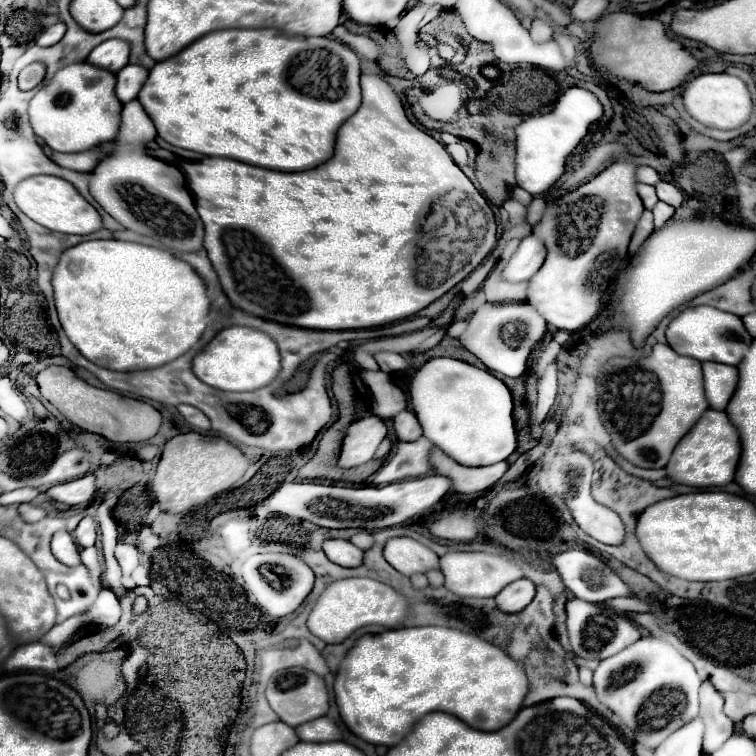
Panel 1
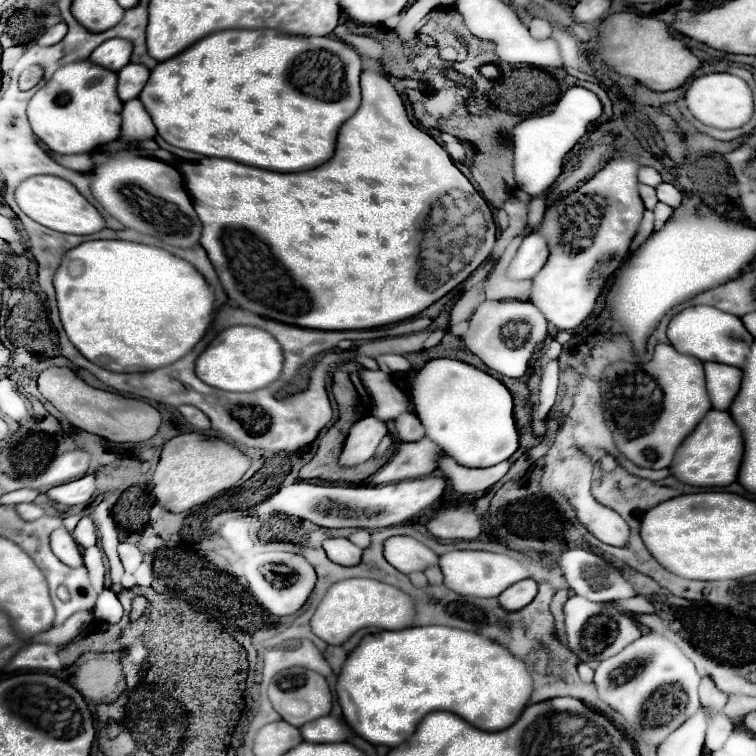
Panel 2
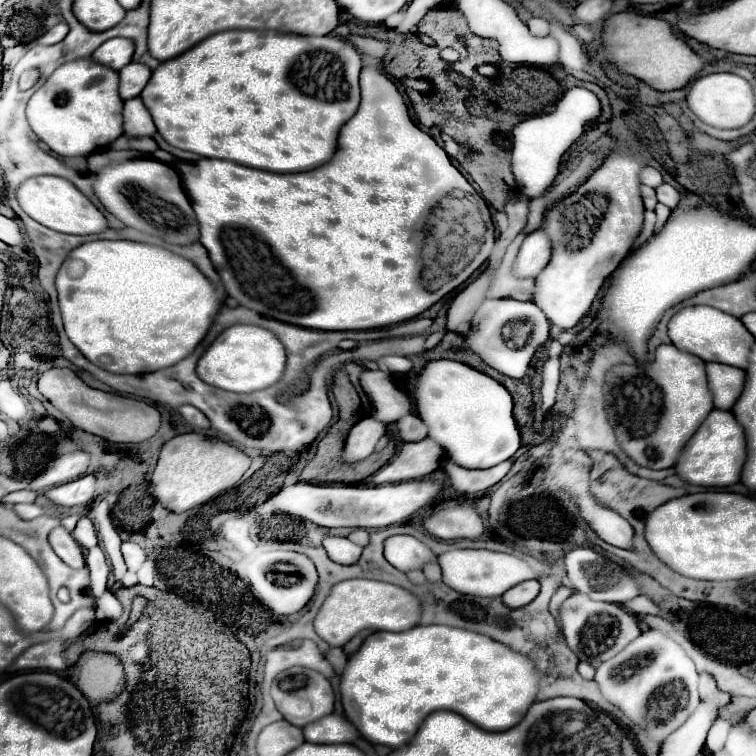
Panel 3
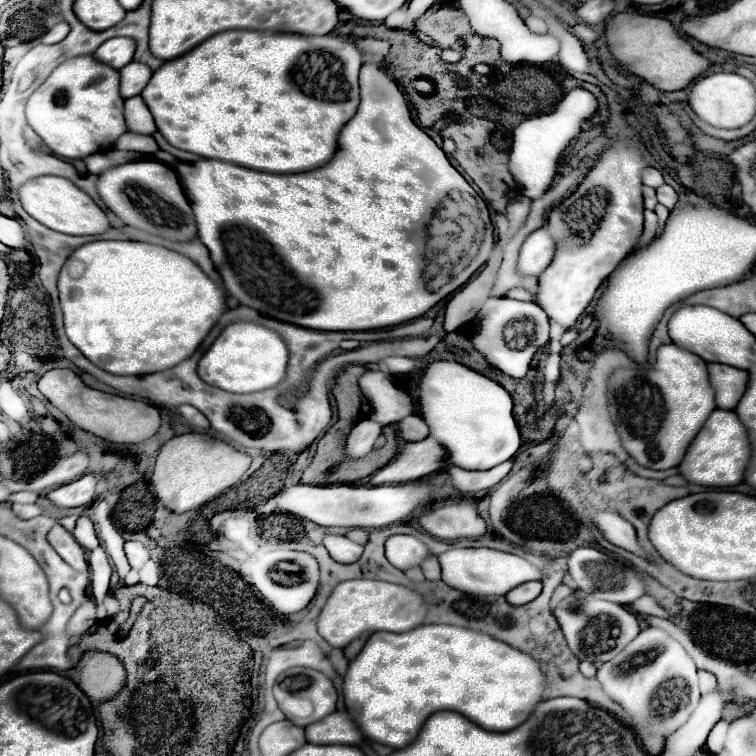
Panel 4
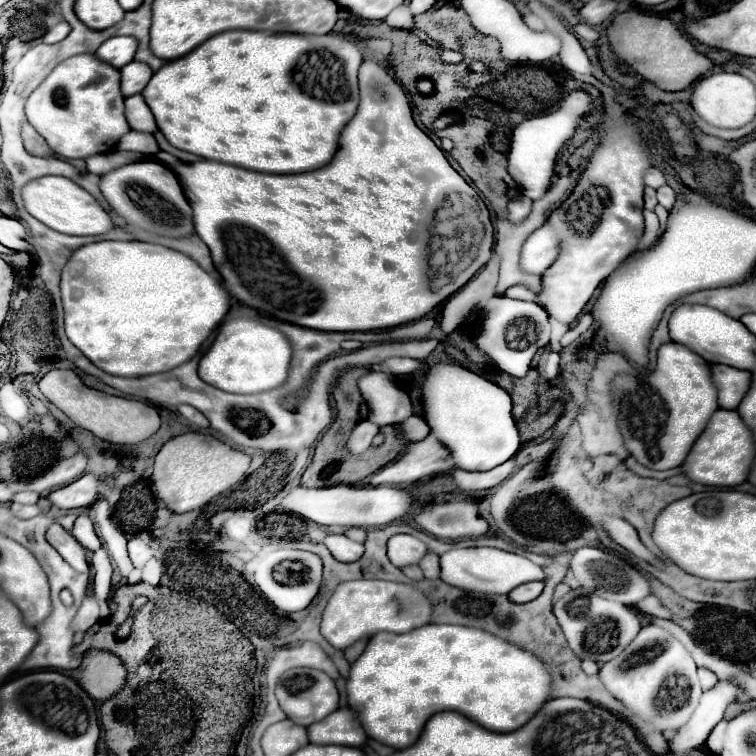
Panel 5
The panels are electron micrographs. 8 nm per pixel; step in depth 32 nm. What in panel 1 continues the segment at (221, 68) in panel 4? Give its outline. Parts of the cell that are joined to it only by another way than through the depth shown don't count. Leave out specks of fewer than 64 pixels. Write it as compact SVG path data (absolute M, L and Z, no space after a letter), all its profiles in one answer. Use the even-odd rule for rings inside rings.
M274 28L262 30L216 30L176 56L160 60L148 74L146 84L138 94L138 102L148 116L154 116L158 136L168 144L194 150L206 156L234 158L246 164L272 170L306 170L332 158L334 140L340 124L350 118L360 106L360 60L338 40L286 36ZM308 52L308 68L304 58L300 68L292 68L294 58Z

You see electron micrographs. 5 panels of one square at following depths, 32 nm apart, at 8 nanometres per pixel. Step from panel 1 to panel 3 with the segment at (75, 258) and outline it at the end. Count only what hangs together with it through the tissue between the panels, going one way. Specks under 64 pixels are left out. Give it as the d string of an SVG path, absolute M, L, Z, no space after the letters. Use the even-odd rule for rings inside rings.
M94 240L74 248L56 274L56 290L70 342L92 364L114 374L146 374L180 362L206 336L220 310L214 286L190 260L160 246L128 240Z

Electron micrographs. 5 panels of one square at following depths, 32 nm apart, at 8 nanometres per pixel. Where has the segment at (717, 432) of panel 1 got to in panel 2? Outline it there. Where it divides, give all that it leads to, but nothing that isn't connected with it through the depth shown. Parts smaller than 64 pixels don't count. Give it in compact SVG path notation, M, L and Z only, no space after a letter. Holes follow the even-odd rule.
M708 410L706 416L700 420L700 424L676 450L668 470L676 480L684 484L698 488L722 488L736 482L736 472L740 468L742 452L744 452L744 442L740 436L740 428L732 424L728 412Z

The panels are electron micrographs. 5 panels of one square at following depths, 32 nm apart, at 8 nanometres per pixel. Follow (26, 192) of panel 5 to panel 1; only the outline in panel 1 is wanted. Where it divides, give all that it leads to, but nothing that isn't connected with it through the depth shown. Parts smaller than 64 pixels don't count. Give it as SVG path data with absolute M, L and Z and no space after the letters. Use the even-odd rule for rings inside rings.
M30 176L22 180L14 190L14 202L18 208L52 232L62 234L92 234L102 228L102 218L92 204L88 204L72 184L58 176Z

